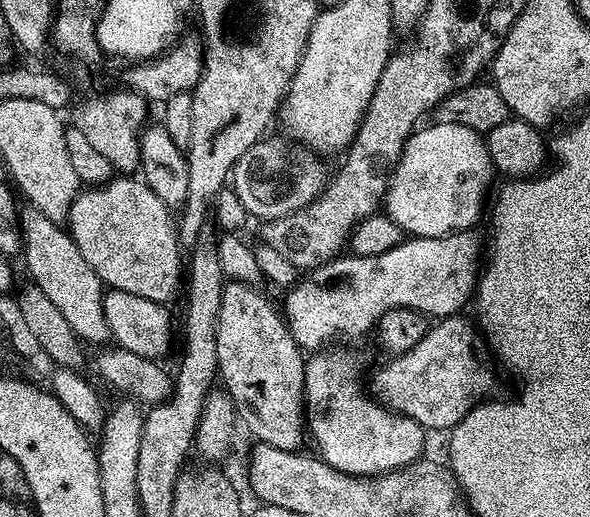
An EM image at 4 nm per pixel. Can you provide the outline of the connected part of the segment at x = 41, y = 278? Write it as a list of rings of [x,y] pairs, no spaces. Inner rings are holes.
[[[23,208],[20,213],[20,257],[26,260],[29,280],[48,295],[48,300],[60,310],[60,315],[64,315],[79,341],[87,346],[102,347],[111,340],[108,319],[104,319],[102,281],[96,271],[88,267],[88,259],[80,255],[80,247],[76,247],[69,232],[59,222],[48,219],[48,215],[40,215],[35,209]]]

